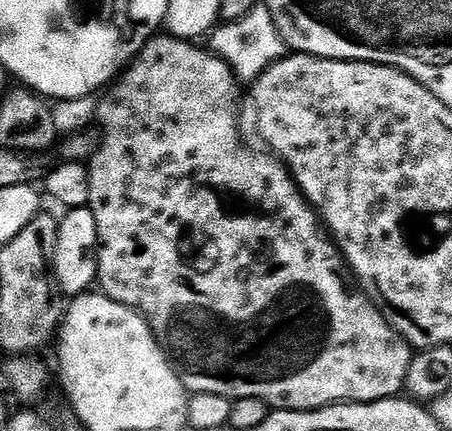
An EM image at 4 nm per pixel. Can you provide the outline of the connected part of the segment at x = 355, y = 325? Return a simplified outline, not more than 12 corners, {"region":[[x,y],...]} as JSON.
{"region":[[154,36],[99,102],[97,282],[190,394],[396,398],[239,79]]}

